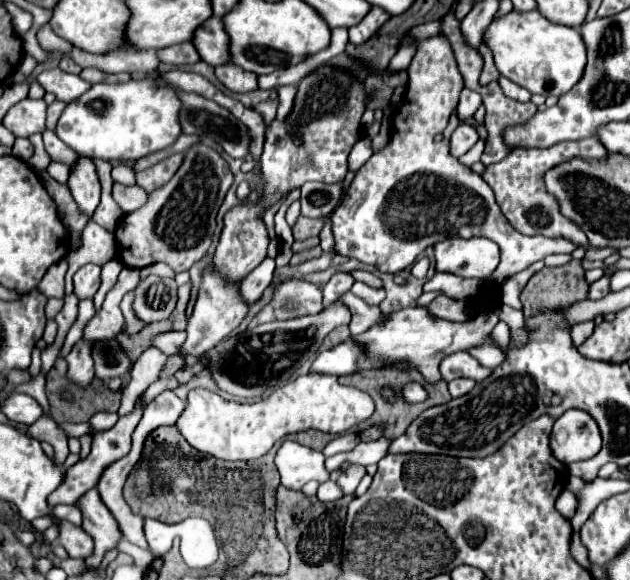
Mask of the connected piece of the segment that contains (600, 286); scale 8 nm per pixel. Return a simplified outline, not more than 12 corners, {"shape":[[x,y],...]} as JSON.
{"shape":[[610,279],[590,285],[590,299],[602,299],[610,293]]}

